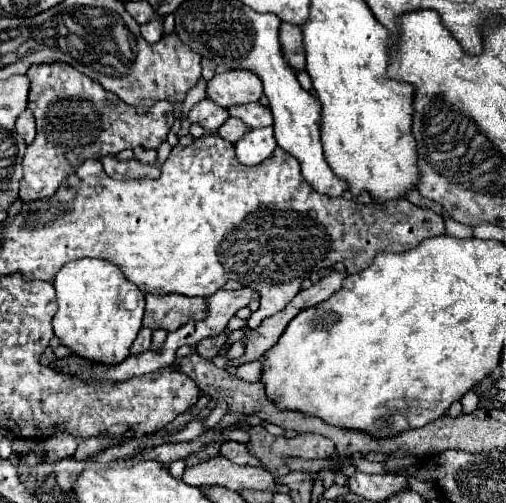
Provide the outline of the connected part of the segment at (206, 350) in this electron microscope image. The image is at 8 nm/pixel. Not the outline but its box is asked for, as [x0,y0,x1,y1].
[196,332,228,358]

